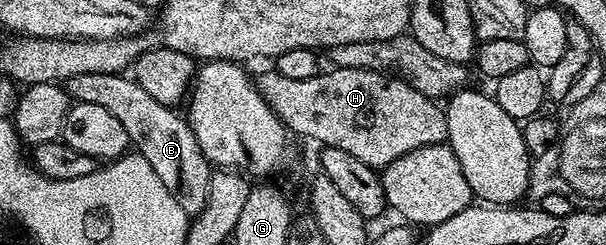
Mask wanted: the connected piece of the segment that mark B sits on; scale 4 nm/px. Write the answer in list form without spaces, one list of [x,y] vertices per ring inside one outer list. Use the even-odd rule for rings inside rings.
[[[79,73],[77,77],[64,80],[63,86],[73,103],[90,103],[99,105],[102,109],[107,109],[107,113],[115,113],[119,125],[123,125],[123,130],[127,133],[130,144],[135,148],[136,154],[147,157],[147,162],[151,164],[151,169],[159,173],[159,181],[167,185],[167,193],[179,201],[179,209],[183,209],[190,217],[200,216],[201,210],[205,207],[207,197],[207,185],[211,174],[211,164],[209,158],[199,149],[199,141],[195,133],[189,127],[184,118],[181,119],[176,114],[174,108],[163,105],[143,89],[143,85],[137,83],[136,78],[128,74],[118,73]]]

